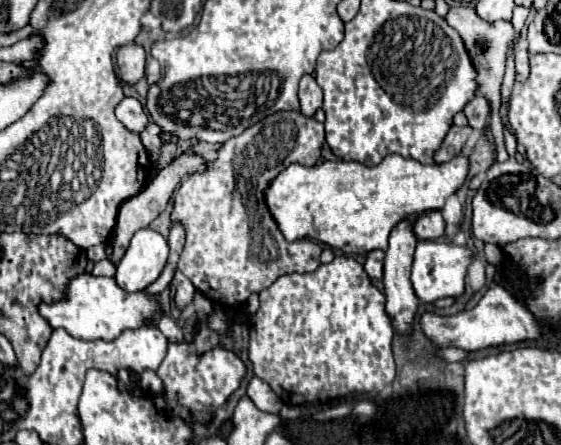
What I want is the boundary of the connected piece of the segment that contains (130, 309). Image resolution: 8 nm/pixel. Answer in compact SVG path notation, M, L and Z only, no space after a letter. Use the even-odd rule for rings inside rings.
M81 274L71 280L67 288L67 300L55 302L53 306L39 306L41 316L53 328L65 328L71 336L81 340L105 340L113 342L123 330L153 326L153 320L163 314L161 302L157 296L141 292L125 292L115 278L95 278L91 274Z

